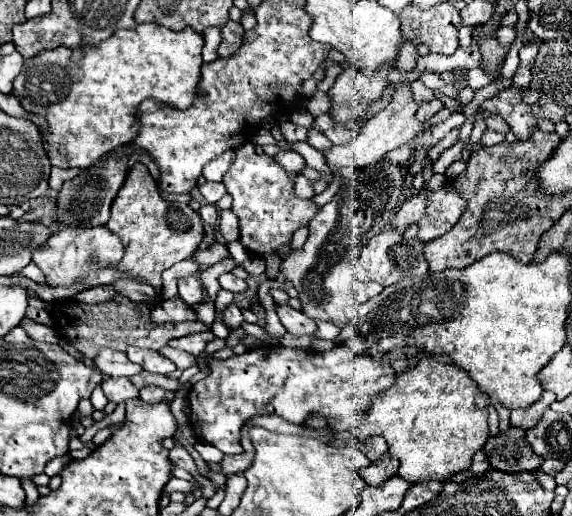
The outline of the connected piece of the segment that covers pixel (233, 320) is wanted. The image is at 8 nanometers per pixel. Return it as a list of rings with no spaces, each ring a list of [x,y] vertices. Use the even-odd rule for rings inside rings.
[[[231,303],[231,305],[223,311],[223,323],[225,323],[225,327],[227,327],[229,331],[241,327],[241,323],[243,323],[243,315],[241,315],[241,311],[237,309],[235,303]]]

